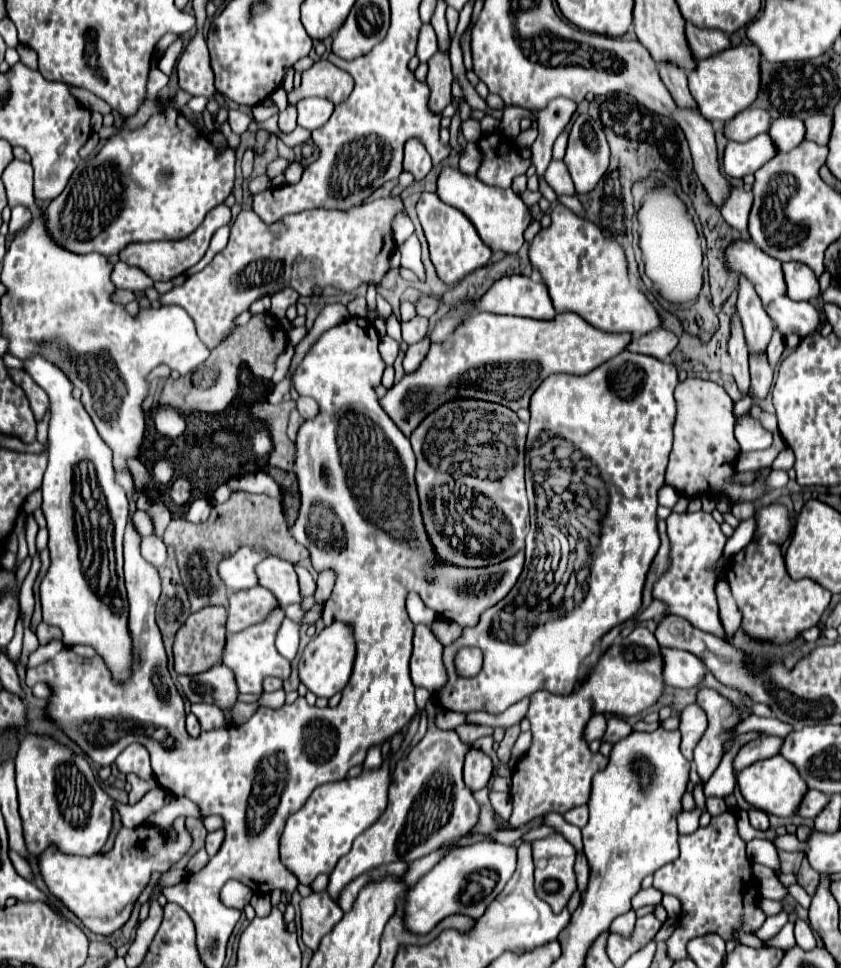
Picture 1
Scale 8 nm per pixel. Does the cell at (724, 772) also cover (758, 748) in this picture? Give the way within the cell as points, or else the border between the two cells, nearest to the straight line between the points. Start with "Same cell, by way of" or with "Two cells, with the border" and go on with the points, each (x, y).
Two cells, with the border (737, 773), (734, 772), (733, 761), (741, 747), (747, 745), (749, 741), (761, 737), (763, 734)

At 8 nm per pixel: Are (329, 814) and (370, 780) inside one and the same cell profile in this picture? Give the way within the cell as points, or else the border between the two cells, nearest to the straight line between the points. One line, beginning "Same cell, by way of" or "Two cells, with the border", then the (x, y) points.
Same cell, by way of (330, 815)

